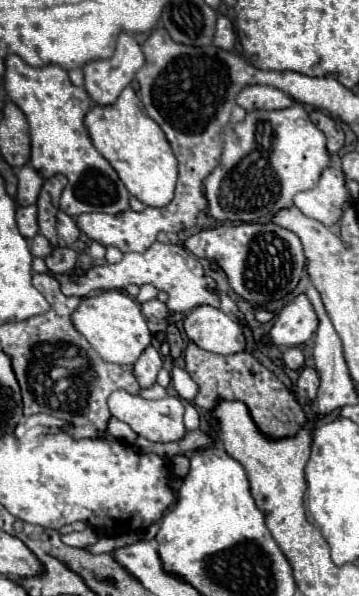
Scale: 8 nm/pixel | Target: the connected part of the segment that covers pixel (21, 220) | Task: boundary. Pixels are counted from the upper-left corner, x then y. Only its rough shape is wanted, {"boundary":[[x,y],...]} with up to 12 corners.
{"boundary":[[36,205],[18,207],[20,233],[30,239],[38,233]]}

